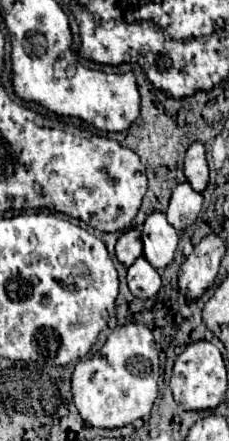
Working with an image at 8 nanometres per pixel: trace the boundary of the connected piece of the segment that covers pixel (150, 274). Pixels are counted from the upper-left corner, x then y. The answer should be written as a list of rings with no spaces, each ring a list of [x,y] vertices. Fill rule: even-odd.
[[[139,257],[127,271],[127,285],[135,297],[149,299],[161,289],[161,277],[145,257]]]

